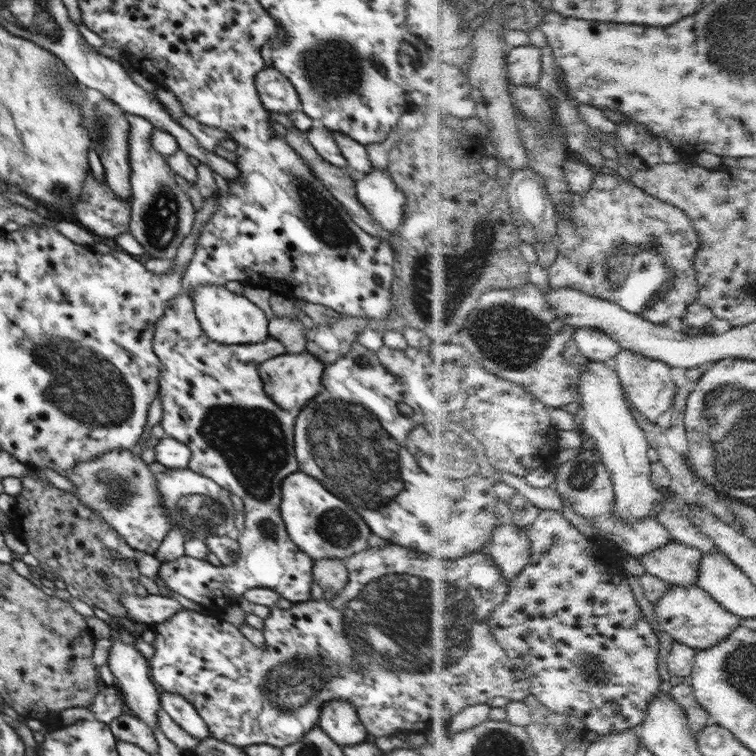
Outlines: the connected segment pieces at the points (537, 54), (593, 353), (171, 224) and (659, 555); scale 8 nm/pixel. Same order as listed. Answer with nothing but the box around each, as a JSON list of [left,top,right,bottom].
[[507,45,543,86],[575,326,622,361],[127,113,196,259],[638,540,705,586]]

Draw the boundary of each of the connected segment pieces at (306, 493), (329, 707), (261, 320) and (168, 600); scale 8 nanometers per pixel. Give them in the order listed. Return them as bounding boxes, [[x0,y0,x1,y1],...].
[[281,470,372,560],[319,699,371,747],[190,285,268,345],[121,594,184,626]]

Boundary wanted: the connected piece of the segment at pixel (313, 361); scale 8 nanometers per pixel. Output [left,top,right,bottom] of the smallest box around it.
[259,351,325,417]

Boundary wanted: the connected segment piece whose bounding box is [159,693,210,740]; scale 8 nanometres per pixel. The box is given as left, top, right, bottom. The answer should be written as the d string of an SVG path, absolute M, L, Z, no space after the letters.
M160 693L159 701L164 709L188 734L200 740L207 739L209 730L202 717L180 694Z

